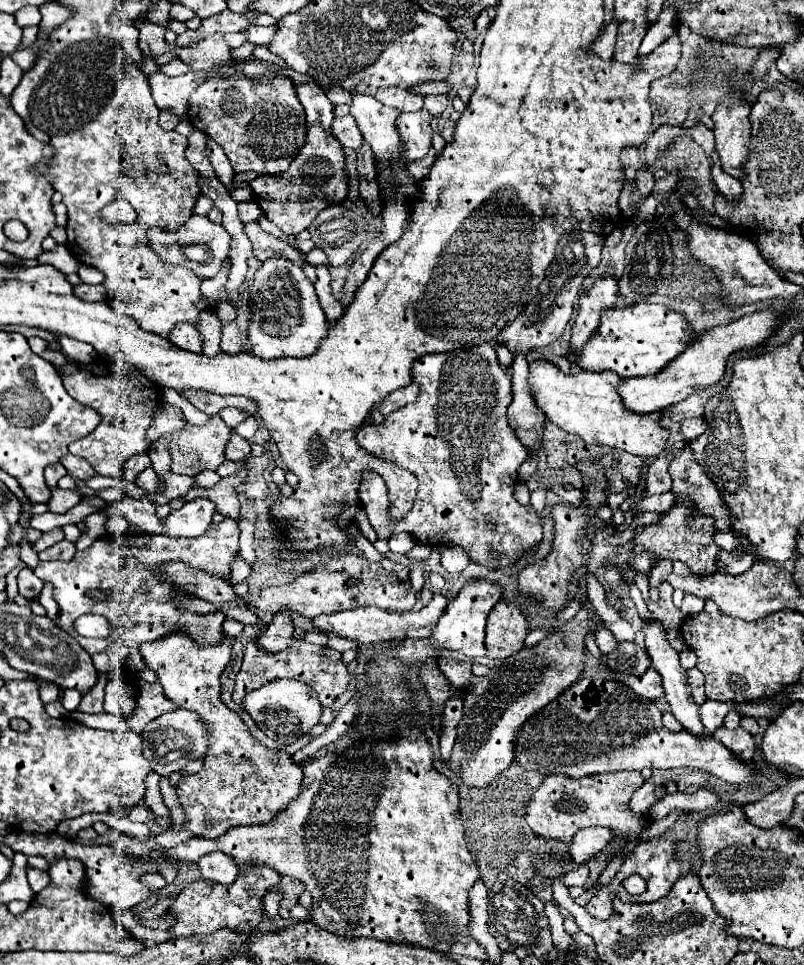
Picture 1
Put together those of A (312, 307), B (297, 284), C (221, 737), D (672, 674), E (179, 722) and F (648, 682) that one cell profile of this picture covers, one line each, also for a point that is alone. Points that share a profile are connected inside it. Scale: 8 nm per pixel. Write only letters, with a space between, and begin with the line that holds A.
A B
C
D
E
F

